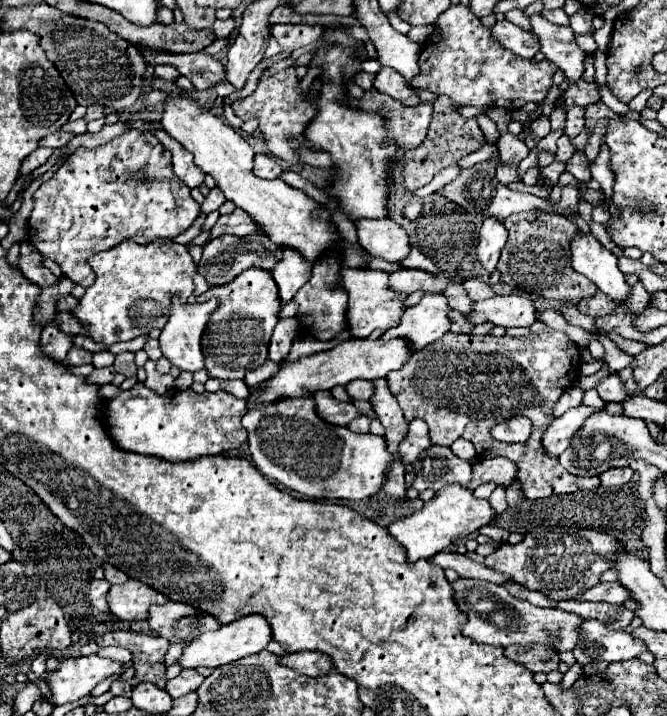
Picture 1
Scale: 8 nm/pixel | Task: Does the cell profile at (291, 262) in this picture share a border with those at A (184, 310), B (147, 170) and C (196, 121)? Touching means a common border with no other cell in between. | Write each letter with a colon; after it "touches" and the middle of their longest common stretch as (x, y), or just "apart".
A: apart
B: apart
C: touches (298, 250)

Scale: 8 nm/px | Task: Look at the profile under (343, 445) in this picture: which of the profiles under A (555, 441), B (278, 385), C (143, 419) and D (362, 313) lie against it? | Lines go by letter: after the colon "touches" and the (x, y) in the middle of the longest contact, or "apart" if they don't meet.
A: apart
B: touches (280, 397)
C: touches (243, 425)
D: apart

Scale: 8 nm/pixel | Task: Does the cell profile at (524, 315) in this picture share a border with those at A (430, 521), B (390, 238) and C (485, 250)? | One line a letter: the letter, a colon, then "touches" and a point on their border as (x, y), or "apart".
A: apart
B: apart
C: apart

